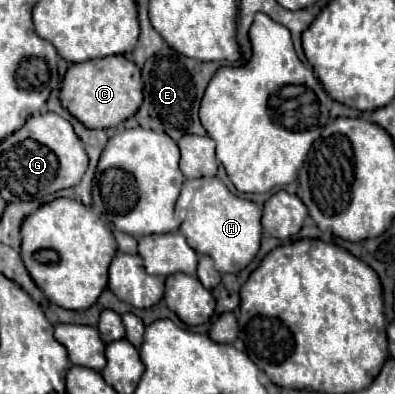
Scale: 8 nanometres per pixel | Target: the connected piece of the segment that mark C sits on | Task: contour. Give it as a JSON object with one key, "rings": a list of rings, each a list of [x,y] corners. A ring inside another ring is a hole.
{"rings":[[[114,55],[110,59],[90,59],[84,63],[74,63],[68,67],[62,89],[60,101],[88,129],[108,129],[124,123],[132,117],[144,101],[140,69],[134,61],[124,55]]]}

